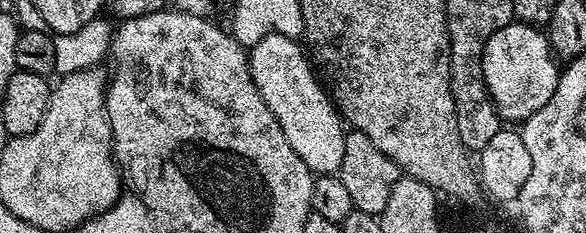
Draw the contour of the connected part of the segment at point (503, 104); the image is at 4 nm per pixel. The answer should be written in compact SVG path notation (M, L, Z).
M514 20L509 26L498 28L498 32L486 40L482 72L501 119L508 124L522 124L534 116L534 112L538 112L550 96L554 96L562 66L552 53L552 45L548 43L547 33L543 29Z

